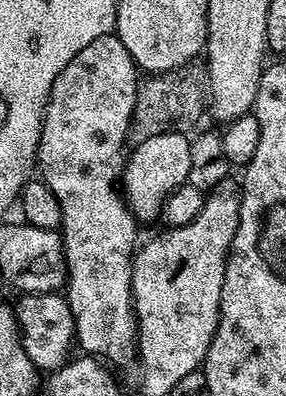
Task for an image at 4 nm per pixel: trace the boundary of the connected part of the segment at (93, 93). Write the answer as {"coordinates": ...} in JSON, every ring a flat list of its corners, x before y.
{"coordinates":[[118,34,97,36,93,44,85,44,53,80,37,155,37,170,43,173,41,180,61,204,63,261,67,264,65,297,73,312,78,349,112,367,127,366,137,358,137,323,135,304,131,300,131,259,137,249,137,219,121,193,121,179,125,165,123,145,129,142,140,81,141,74,133,56,129,56]]}

